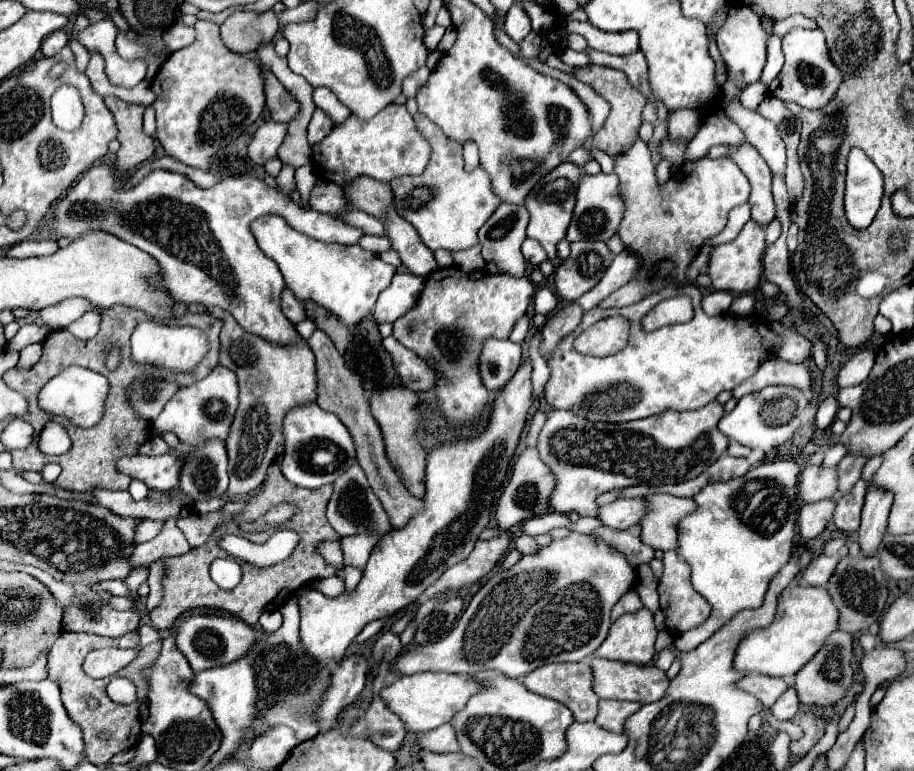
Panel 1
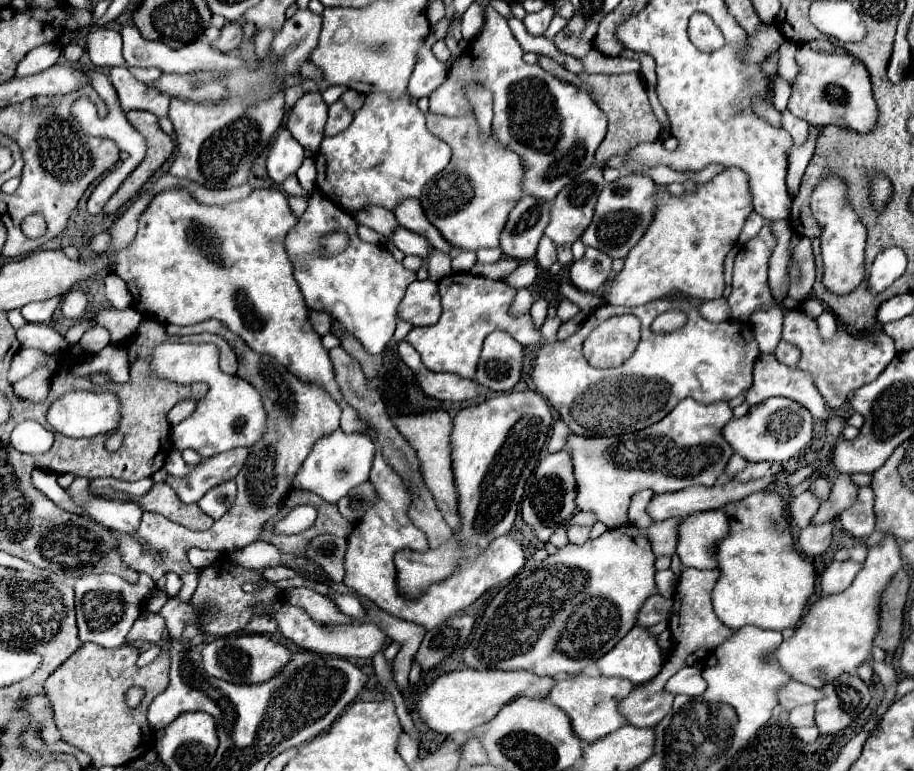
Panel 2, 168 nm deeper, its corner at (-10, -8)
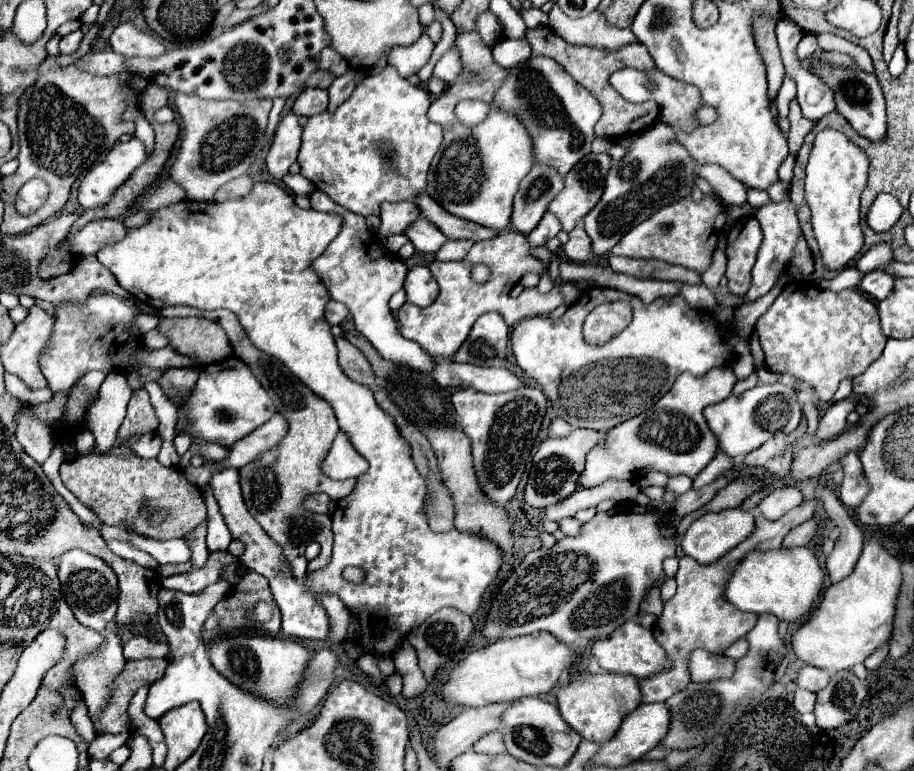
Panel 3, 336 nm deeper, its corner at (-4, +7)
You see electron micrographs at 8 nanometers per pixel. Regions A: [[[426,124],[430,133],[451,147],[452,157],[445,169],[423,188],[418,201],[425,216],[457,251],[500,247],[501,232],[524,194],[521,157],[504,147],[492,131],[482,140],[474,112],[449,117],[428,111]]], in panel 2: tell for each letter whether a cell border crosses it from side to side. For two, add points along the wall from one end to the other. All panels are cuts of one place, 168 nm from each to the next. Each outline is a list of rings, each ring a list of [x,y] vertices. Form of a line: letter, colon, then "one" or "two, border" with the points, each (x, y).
A: one

